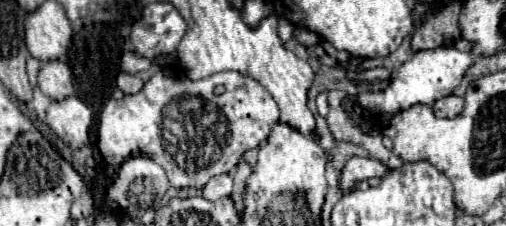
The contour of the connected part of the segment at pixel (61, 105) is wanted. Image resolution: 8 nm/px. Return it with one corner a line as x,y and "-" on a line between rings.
78,97
52,101
46,111
46,123
72,149
90,143
92,111
84,103
80,103

